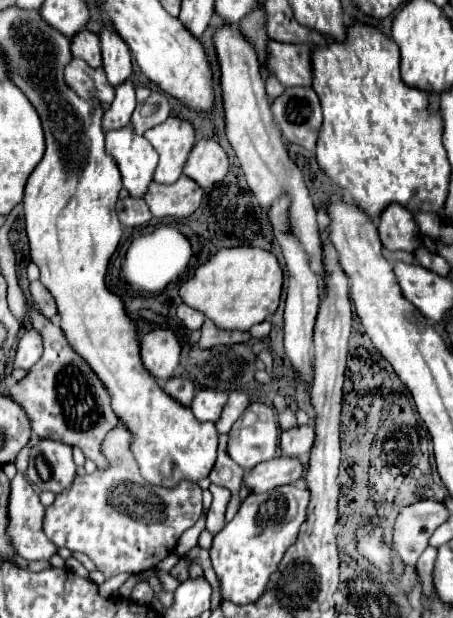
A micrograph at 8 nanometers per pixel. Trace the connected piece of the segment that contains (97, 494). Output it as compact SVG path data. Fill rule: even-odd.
M116 425L106 435L106 439L102 441L102 453L108 461L108 467L96 469L92 475L76 475L72 485L58 493L54 503L46 507L42 523L44 533L58 547L68 547L70 551L80 551L88 555L96 569L104 573L104 577L114 577L118 573L136 575L168 557L174 551L180 535L196 523L202 511L202 489L194 483L180 483L180 487L164 491L146 483L136 467L136 461L132 459L132 453L128 451L128 433L122 425Z

